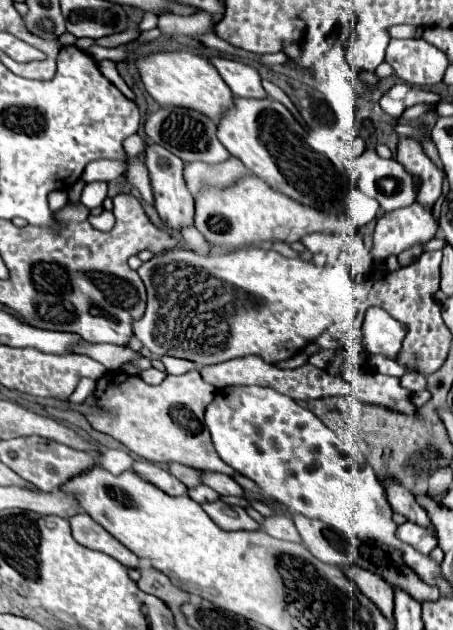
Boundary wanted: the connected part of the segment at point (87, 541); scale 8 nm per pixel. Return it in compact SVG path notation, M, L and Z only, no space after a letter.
M76 513L68 521L72 525L72 535L80 545L94 551L102 551L118 559L124 567L138 567L138 557L118 539L114 539L104 527L100 527L92 517L88 517L88 513Z

